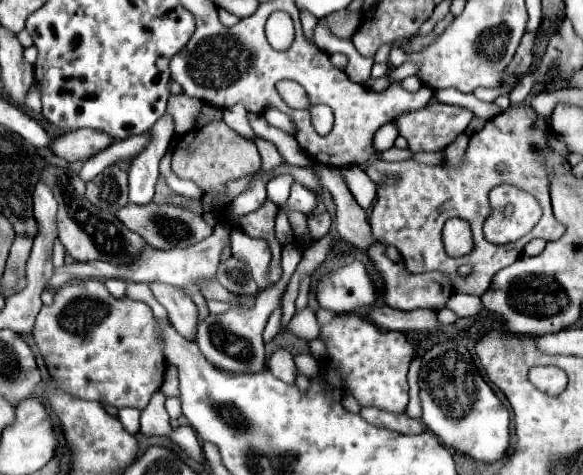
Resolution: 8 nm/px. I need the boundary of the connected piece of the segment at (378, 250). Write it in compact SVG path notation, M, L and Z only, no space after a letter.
M375 242L375 246L371 246L369 250L369 258L373 260L373 264L377 266L377 270L381 272L383 280L385 280L385 302L391 308L397 310L417 310L417 308L431 308L431 310L441 310L445 308L445 302L449 300L449 296L453 294L453 284L449 282L449 274L445 272L425 272L425 274L411 274L403 262L393 262L387 258L385 254L387 244L383 242Z

